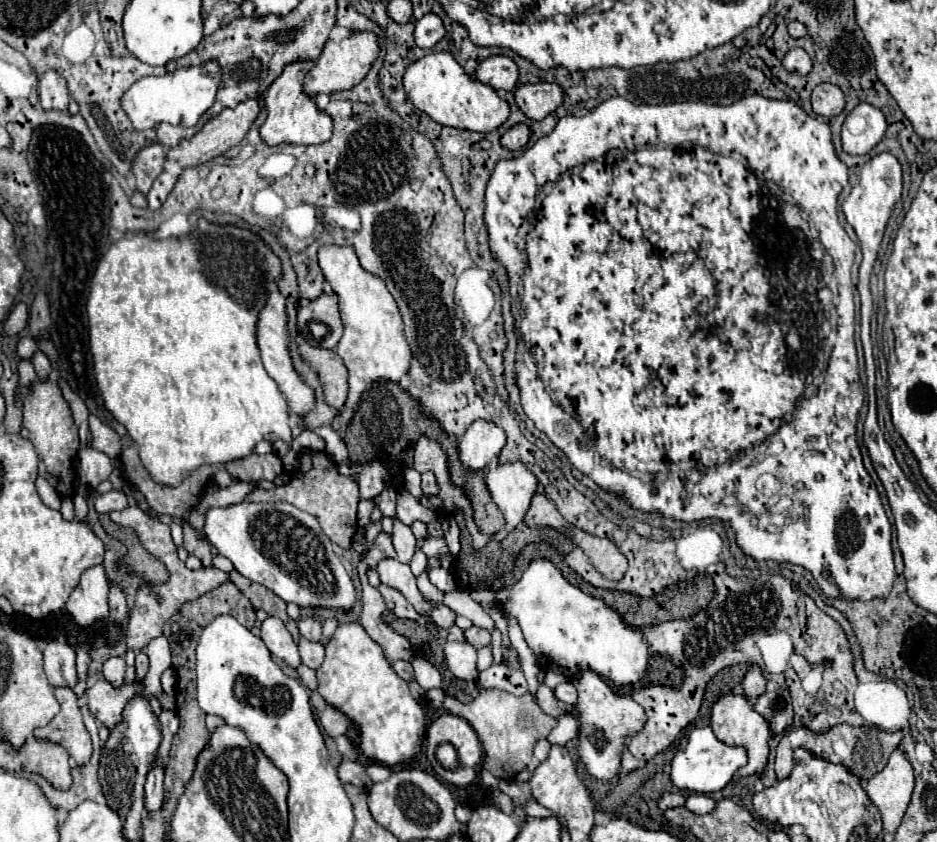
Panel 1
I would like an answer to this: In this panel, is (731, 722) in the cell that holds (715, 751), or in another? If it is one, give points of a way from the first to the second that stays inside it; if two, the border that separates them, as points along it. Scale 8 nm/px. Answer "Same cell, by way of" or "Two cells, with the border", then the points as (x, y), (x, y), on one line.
Two cells, with the border (710, 725), (715, 736), (720, 741), (731, 746), (742, 746), (747, 751), (748, 762), (737, 774)

